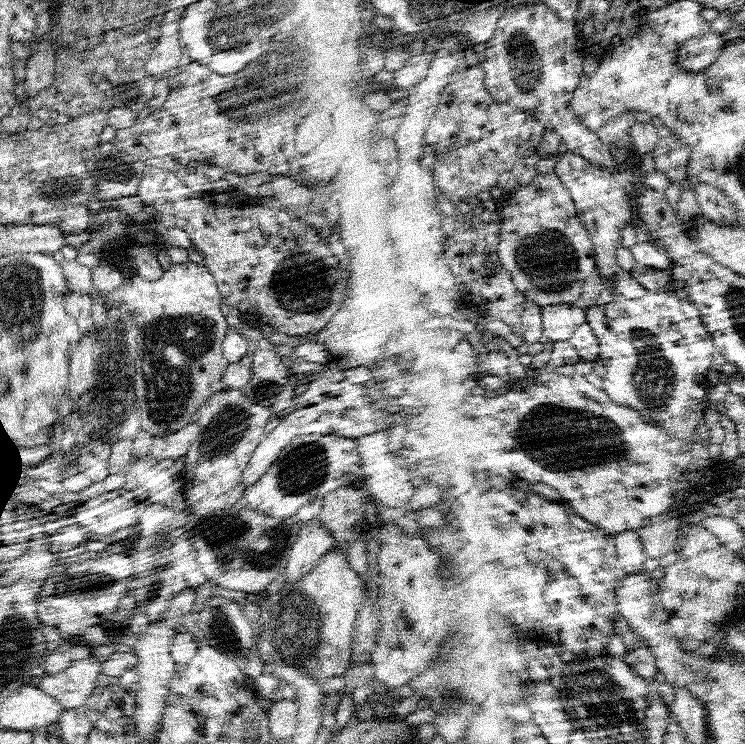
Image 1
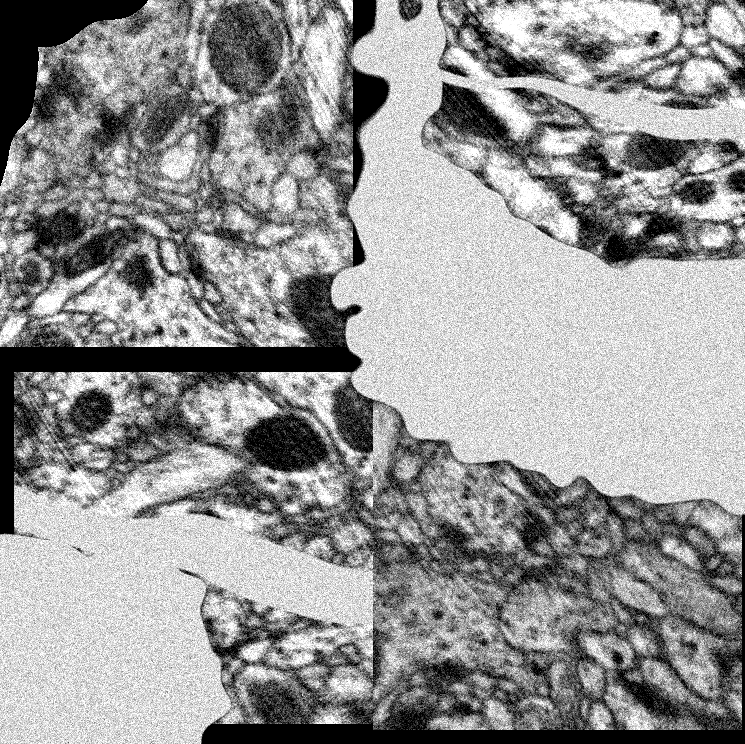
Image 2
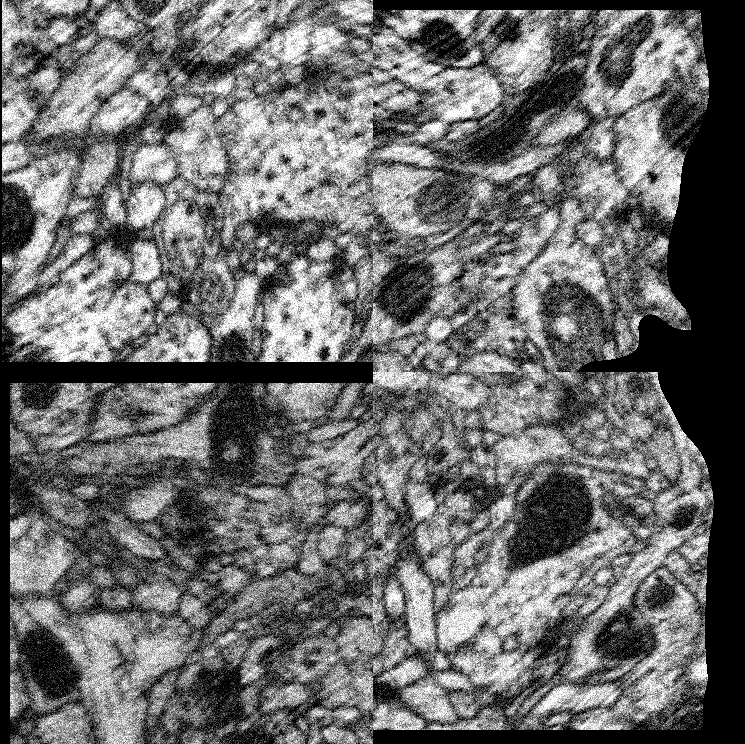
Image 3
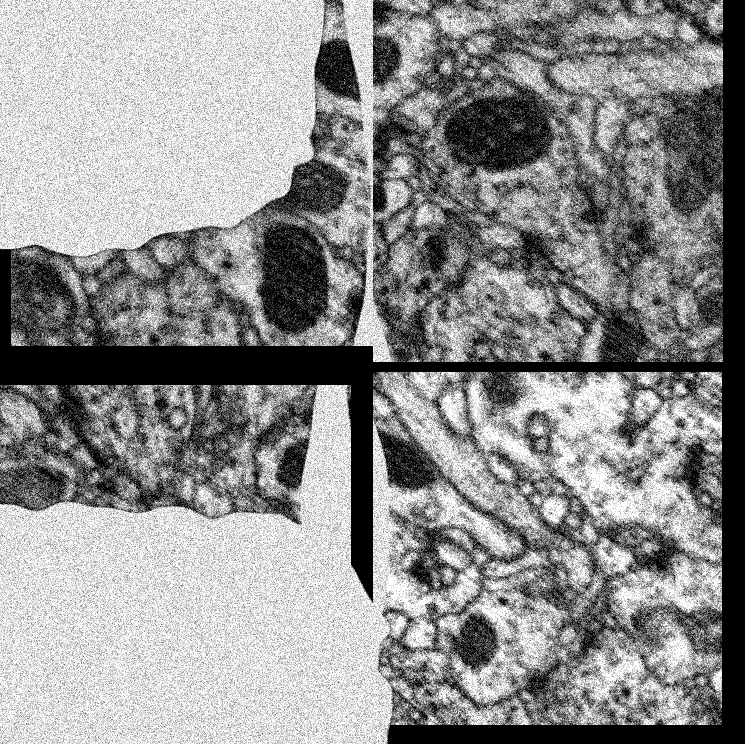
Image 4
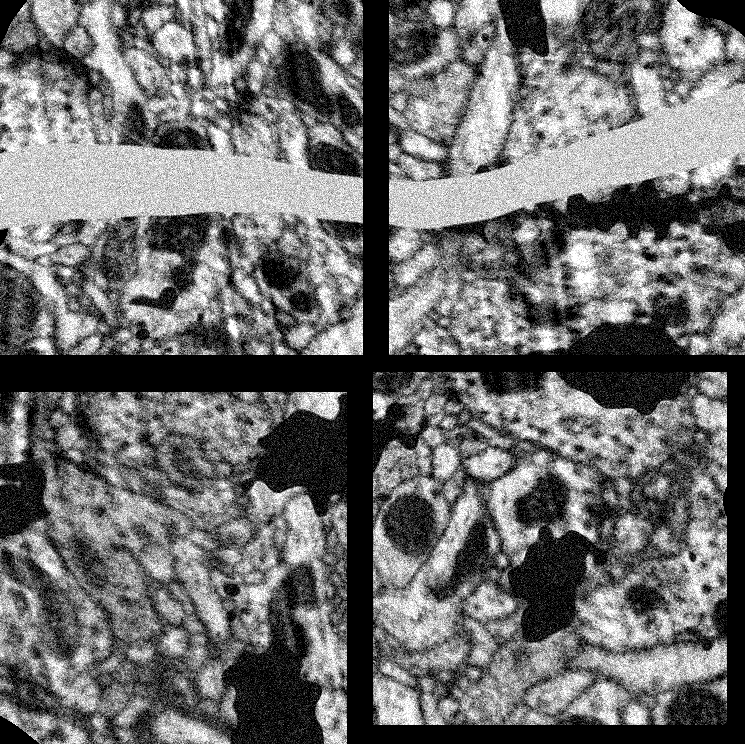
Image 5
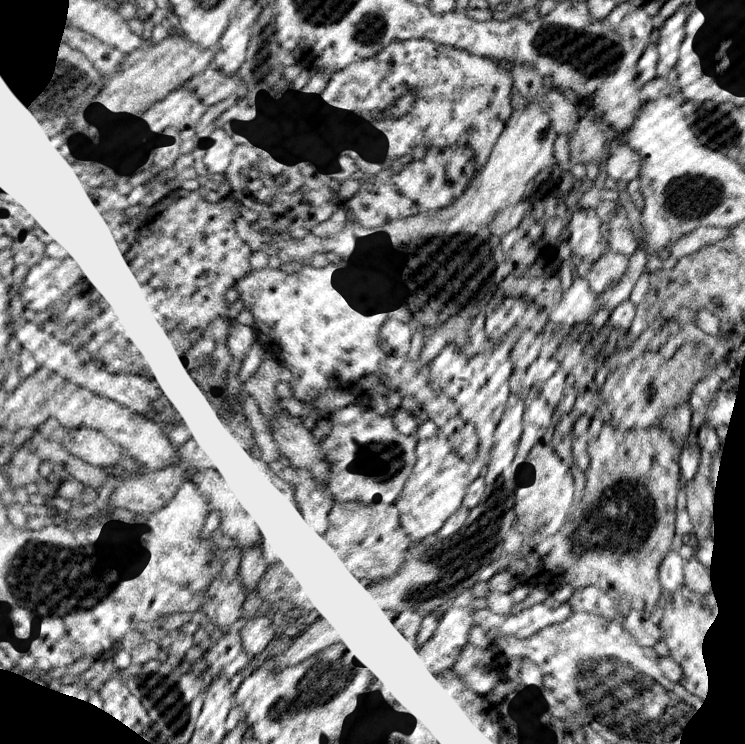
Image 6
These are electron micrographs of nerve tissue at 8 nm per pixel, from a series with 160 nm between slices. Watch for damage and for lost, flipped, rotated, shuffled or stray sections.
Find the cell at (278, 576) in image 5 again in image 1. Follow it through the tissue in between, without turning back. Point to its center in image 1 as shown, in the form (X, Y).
(474, 137)

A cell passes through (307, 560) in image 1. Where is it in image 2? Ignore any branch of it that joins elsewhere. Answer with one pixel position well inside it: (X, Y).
(713, 236)

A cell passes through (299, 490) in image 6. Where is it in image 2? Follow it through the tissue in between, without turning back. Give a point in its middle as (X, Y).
(702, 78)

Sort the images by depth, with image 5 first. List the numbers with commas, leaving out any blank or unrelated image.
5, 1, 4, 2, 3, 6

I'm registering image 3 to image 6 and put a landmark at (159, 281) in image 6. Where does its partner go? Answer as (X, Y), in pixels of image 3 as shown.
(326, 133)

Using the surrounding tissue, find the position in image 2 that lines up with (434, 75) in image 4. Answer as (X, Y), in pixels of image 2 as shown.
(426, 723)

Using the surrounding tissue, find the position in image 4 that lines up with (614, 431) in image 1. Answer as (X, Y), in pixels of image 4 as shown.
(293, 239)

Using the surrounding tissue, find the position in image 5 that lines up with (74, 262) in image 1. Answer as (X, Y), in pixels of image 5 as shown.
(57, 264)

